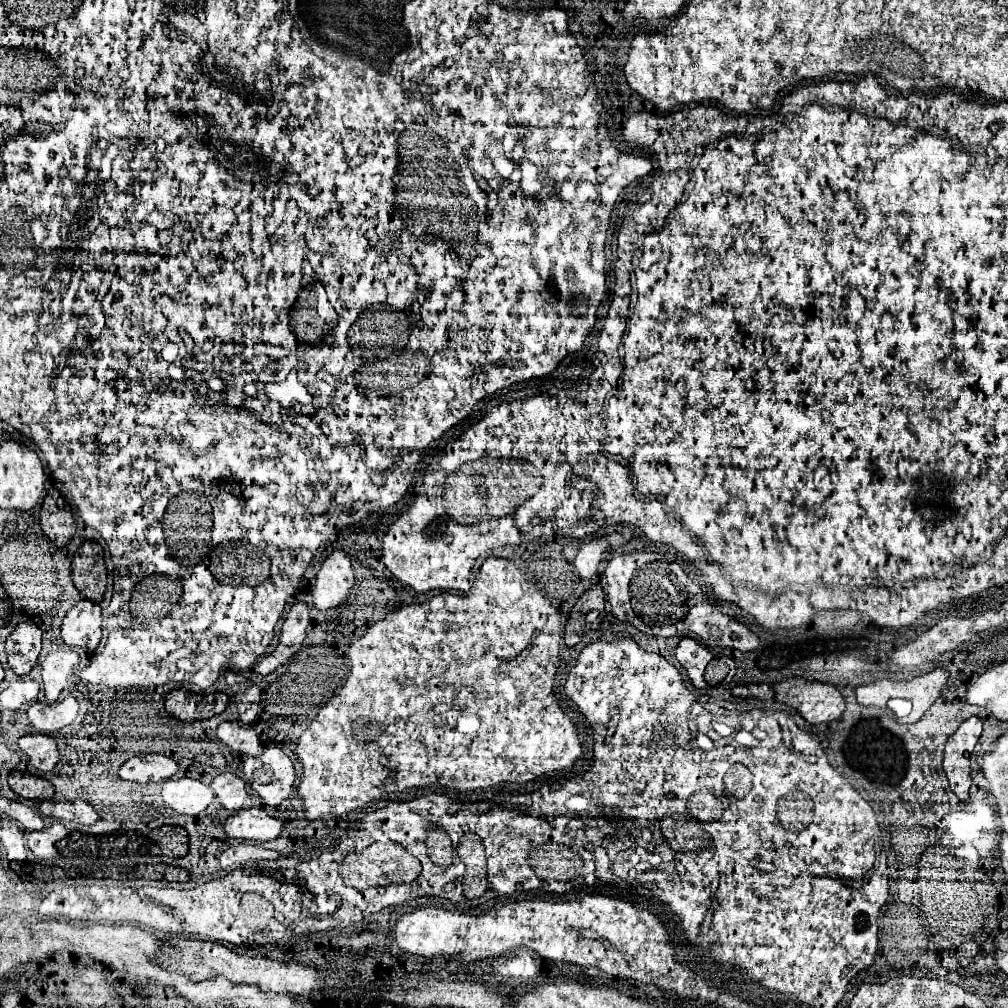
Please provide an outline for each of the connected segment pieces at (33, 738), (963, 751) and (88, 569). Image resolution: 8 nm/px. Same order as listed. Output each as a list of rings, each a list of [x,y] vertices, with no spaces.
[[[44,733],[24,735],[18,739],[18,747],[30,757],[30,763],[44,773],[52,771],[58,763],[56,741],[50,735],[44,735]]]
[[[978,717],[966,719],[946,741],[944,747],[944,773],[950,781],[950,789],[960,801],[968,799],[970,789],[970,753],[982,733],[982,721]]]
[[[84,541],[72,561],[72,581],[80,595],[100,603],[106,591],[106,565],[102,547],[96,541]]]

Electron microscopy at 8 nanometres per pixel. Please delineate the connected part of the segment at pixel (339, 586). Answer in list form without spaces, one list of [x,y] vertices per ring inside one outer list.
[[[334,551],[320,567],[312,589],[314,607],[320,611],[338,607],[354,585],[354,569],[344,551]]]

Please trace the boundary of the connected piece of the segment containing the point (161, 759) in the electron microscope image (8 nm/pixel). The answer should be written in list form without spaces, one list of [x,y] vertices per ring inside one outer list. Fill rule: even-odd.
[[[136,755],[130,757],[118,771],[118,775],[124,781],[136,781],[136,783],[150,783],[150,781],[162,781],[172,775],[176,775],[178,765],[174,759],[166,755]]]

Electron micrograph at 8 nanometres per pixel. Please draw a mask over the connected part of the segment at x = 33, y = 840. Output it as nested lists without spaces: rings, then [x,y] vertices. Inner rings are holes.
[[[52,823],[42,831],[32,831],[28,835],[28,847],[38,859],[54,859],[56,855],[56,839],[64,839],[68,833],[76,833],[78,829],[66,829],[64,823]]]

